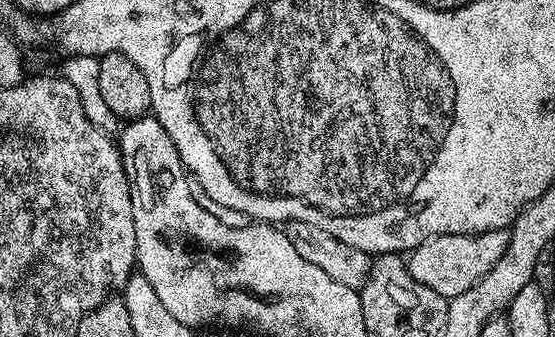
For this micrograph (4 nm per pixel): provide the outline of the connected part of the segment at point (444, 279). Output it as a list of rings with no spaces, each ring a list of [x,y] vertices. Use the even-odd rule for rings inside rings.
[[[507,230],[433,236],[406,255],[407,270],[413,280],[425,284],[425,288],[433,288],[433,292],[450,300],[473,288],[473,284],[477,284],[477,280],[481,280],[481,276],[485,276],[485,272],[489,272],[501,256],[505,256],[508,237]]]

